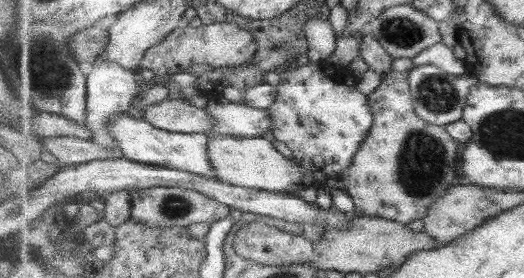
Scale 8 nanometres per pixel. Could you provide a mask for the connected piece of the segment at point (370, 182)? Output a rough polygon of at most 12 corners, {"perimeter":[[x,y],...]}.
{"perimeter":[[409,71],[368,95],[375,125],[340,177],[352,213],[428,217],[458,143],[415,113]]}

